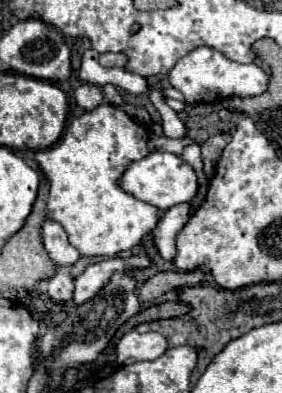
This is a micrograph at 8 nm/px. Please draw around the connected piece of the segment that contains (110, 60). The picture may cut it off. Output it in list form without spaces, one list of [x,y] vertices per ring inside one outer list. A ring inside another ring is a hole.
[[[121,52],[121,54],[101,54],[99,56],[99,62],[101,66],[125,66],[127,64],[127,56]]]

